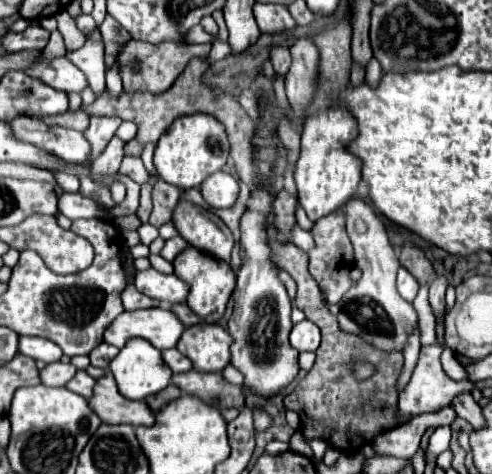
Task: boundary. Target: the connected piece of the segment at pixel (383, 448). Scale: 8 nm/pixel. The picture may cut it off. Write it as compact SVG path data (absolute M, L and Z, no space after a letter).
M446 406L440 412L420 414L412 418L406 426L398 426L374 440L374 450L382 456L394 456L394 458L412 458L420 448L420 438L430 426L450 426L456 418L454 406Z

